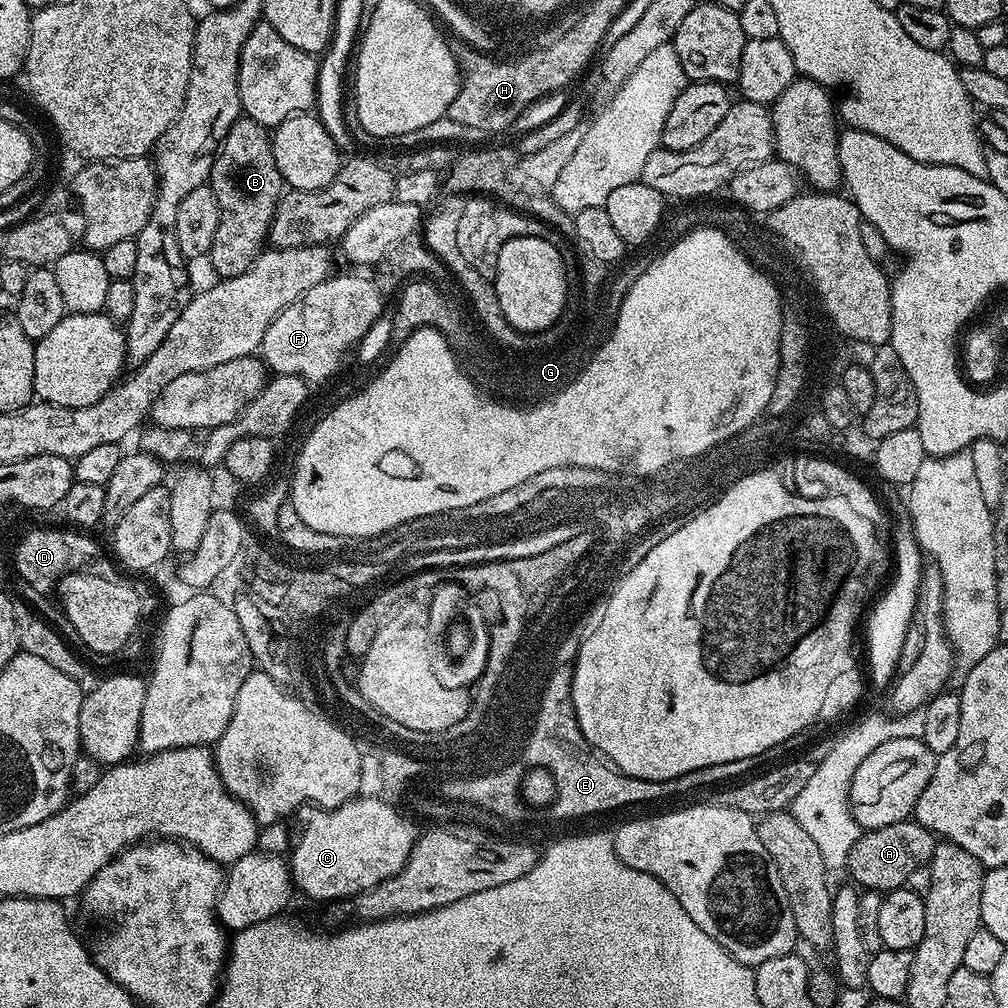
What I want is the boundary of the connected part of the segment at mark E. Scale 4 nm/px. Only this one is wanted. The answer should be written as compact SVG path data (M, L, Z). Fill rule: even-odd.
M572 665L561 666L560 672L552 676L548 696L544 696L544 708L540 708L540 724L536 724L536 736L532 736L532 744L528 744L528 752L523 758L523 766L515 771L506 764L506 776L502 778L518 778L528 762L532 766L544 764L554 774L560 790L556 800L558 806L552 808L556 810L556 822L576 820L579 816L596 816L599 812L612 812L615 808L628 808L631 804L648 804L651 800L664 800L667 796L684 796L693 791L692 780L688 780L688 784L676 784L673 780L639 780L627 776L593 751L574 714Z

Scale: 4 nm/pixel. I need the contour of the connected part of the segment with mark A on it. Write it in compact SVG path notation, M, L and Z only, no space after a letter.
M912 818L865 831L858 842L854 842L854 850L850 850L847 875L852 875L861 889L887 894L907 885L910 870L931 861L937 843L933 832L926 830Z

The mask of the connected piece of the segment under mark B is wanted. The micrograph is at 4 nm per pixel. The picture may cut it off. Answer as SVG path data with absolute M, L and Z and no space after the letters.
M241 115L220 143L212 162L210 185L220 211L210 255L220 278L237 276L250 267L265 247L274 210L286 188L274 162L269 129Z

